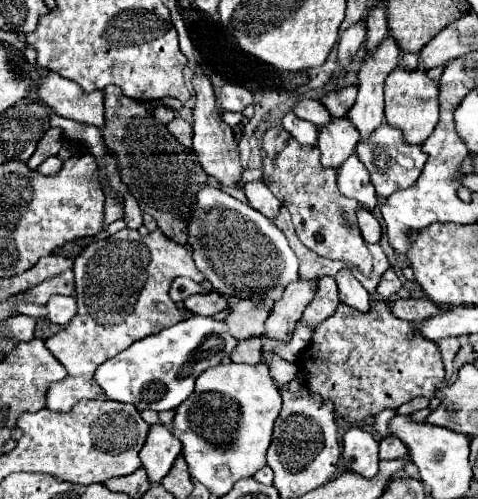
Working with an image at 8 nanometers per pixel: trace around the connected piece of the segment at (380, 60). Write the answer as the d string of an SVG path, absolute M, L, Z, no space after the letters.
M387 37L379 45L379 49L373 55L367 55L365 61L361 63L361 69L359 69L359 95L357 95L355 105L347 113L347 119L359 131L361 139L369 139L377 131L377 127L381 127L385 123L385 115L383 115L383 83L385 83L385 77L399 65L399 53L401 53L401 49L397 47L397 43L391 37Z

